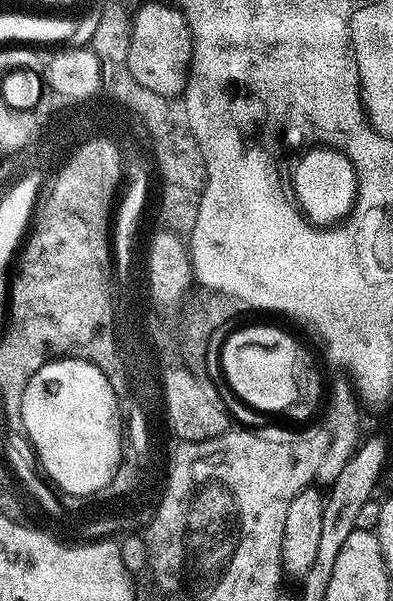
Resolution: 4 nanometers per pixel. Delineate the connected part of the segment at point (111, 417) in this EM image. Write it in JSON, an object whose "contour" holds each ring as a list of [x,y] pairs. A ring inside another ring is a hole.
{"contour":[[[55,358],[43,364],[27,384],[21,401],[21,425],[36,453],[40,469],[60,493],[69,490],[96,490],[109,478],[113,462],[117,462],[117,414],[113,414],[113,394],[105,386],[105,378],[93,366],[81,366],[70,358]]]}

